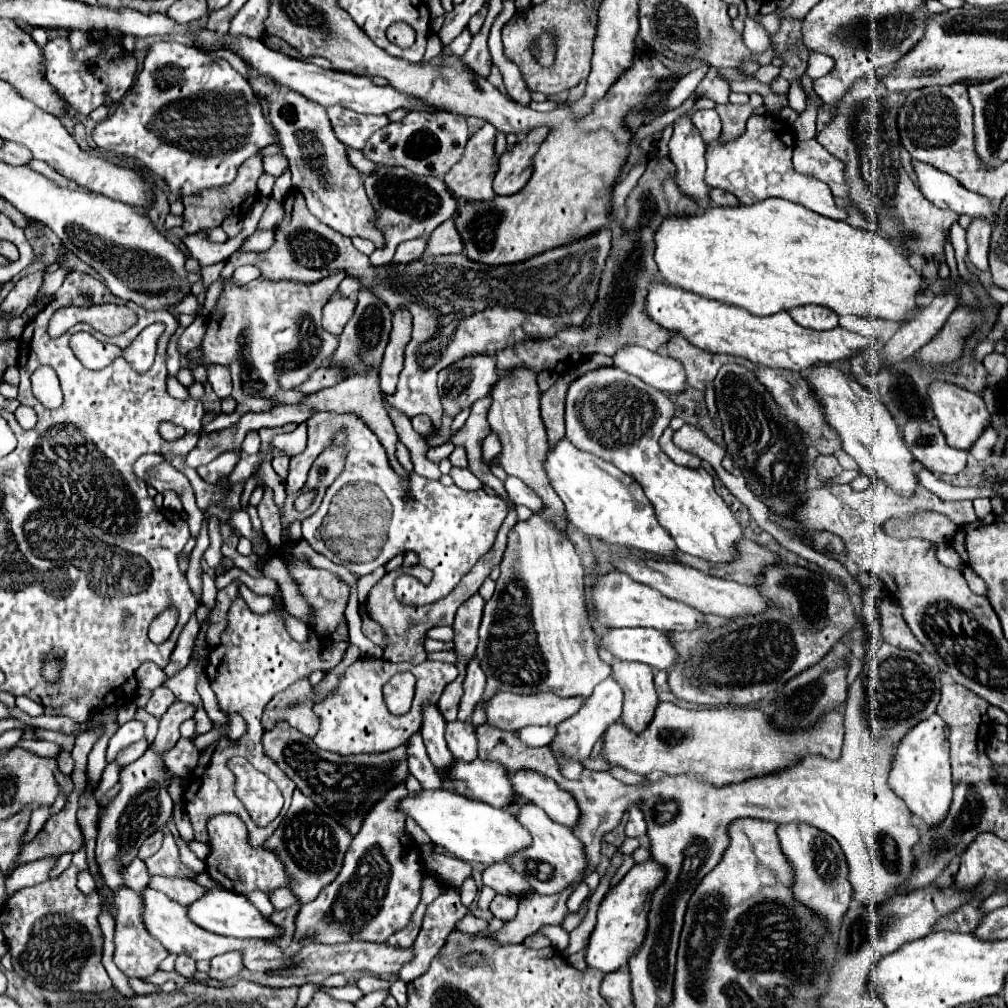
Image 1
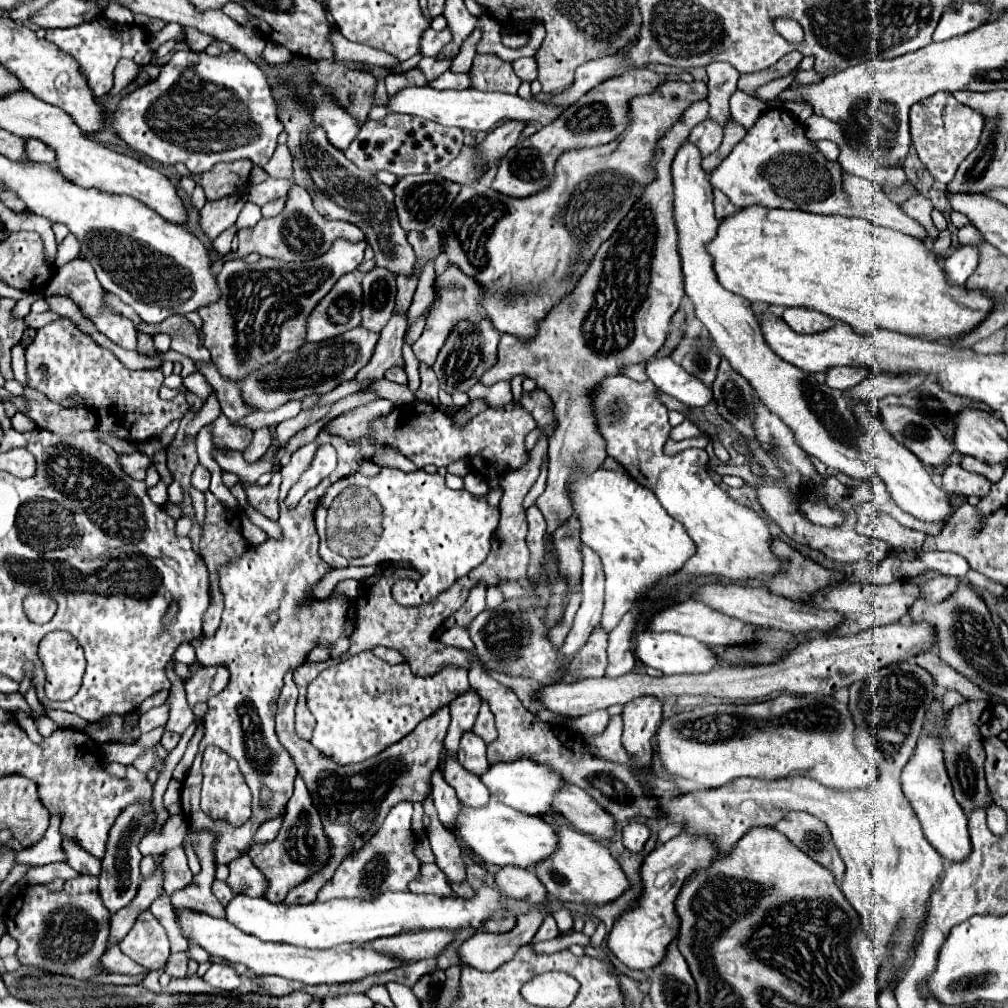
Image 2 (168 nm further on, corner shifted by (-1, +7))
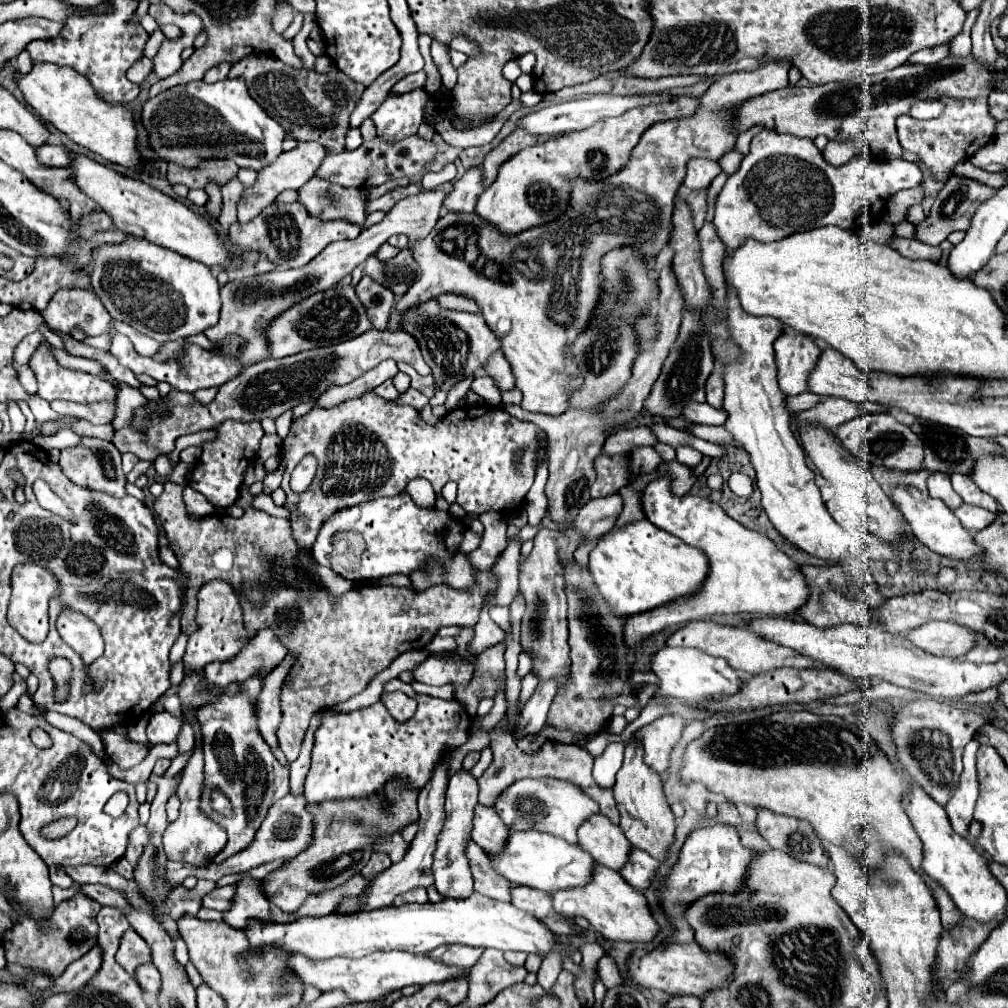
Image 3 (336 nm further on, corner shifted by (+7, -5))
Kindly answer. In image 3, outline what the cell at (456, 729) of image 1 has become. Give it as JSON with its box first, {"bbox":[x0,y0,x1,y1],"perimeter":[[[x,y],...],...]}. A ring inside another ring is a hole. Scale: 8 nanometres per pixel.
{"bbox":[434,771,478,899],"perimeter":[[[456,771],[450,777],[448,793],[446,793],[446,823],[444,829],[438,835],[438,847],[434,853],[434,887],[444,895],[452,899],[464,899],[472,893],[472,873],[468,867],[468,859],[464,855],[464,843],[470,839],[470,829],[472,829],[472,809],[478,803],[478,781],[470,771]]]}

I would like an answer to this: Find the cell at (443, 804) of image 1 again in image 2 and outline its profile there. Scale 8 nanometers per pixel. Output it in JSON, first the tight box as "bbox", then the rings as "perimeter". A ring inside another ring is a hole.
{"bbox":[456,801,558,869],"perimeter":[[[498,801],[488,803],[488,807],[484,809],[470,809],[462,805],[456,833],[466,847],[470,847],[476,855],[486,859],[486,863],[492,863],[496,867],[512,865],[532,869],[540,861],[554,855],[554,851],[558,849],[558,835],[550,823],[546,823],[542,817],[516,811]]]}

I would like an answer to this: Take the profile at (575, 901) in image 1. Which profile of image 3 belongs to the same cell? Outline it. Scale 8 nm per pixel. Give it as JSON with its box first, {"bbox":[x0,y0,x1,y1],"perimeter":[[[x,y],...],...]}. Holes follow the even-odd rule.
{"bbox":[538,951,562,989],"perimeter":[[[552,951],[552,955],[542,961],[542,967],[540,967],[540,971],[538,971],[538,981],[540,981],[540,985],[542,985],[544,989],[550,989],[550,987],[554,985],[556,977],[560,975],[560,971],[562,971],[560,955],[556,955],[556,951]]]}

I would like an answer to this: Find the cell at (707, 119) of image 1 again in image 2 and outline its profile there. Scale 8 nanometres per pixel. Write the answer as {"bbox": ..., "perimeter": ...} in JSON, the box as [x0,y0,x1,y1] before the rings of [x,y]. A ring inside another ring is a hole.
{"bbox":[690,119,722,157],"perimeter":[[[706,119],[698,127],[692,129],[690,143],[694,143],[700,149],[702,157],[706,157],[706,155],[714,153],[720,147],[720,143],[722,143],[722,127],[716,125],[714,121]]]}

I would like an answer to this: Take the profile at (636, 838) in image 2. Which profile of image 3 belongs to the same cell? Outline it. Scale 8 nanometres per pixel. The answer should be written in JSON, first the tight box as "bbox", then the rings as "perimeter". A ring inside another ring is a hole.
{"bbox":[618,847,658,889],"perimeter":[[[632,847],[632,855],[628,855],[628,863],[618,873],[634,889],[646,889],[654,877],[656,867],[658,867],[658,861],[652,859],[652,855]]]}

